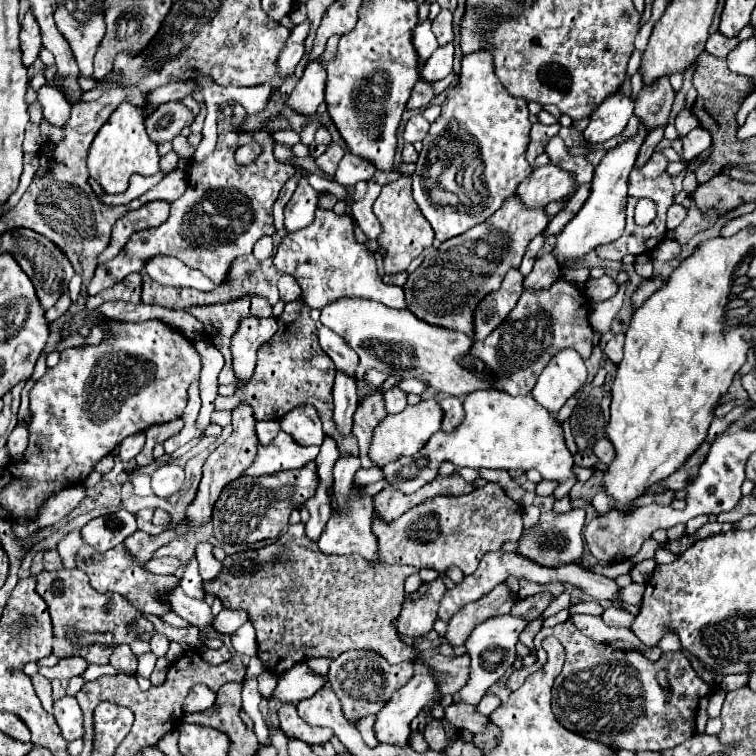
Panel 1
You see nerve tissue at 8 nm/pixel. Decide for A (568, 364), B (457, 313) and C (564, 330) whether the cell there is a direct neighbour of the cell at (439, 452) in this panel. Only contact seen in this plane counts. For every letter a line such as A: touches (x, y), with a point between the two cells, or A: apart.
A: touches (542, 405)
B: apart
C: touches (510, 394)

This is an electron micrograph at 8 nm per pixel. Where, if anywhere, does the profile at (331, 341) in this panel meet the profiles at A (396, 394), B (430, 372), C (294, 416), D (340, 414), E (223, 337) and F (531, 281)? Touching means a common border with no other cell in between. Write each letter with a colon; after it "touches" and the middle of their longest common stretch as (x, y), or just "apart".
A: apart
B: touches (348, 344)
C: apart
D: touches (346, 374)
E: apart
F: apart

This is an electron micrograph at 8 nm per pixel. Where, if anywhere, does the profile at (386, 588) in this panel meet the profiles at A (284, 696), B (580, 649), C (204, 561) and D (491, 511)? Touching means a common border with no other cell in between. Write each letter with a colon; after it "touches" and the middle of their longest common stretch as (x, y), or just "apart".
A: touches (290, 667)
B: apart
C: touches (218, 575)
D: touches (399, 564)

